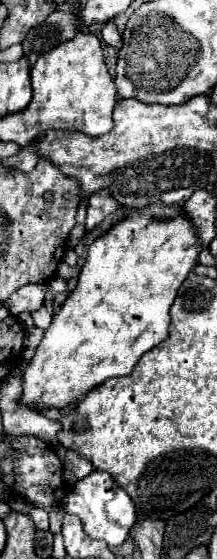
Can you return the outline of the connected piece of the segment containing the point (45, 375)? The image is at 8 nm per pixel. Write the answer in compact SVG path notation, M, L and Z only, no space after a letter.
M155 204L135 210L89 246L89 256L79 274L77 288L55 312L41 344L35 350L35 356L23 372L23 394L19 400L23 406L33 410L63 410L69 404L81 400L83 394L101 386L107 378L131 374L137 360L167 338L169 308L177 296L179 286L197 264L201 242L195 236L195 228L187 216L159 218L155 214L157 210L169 208Z

